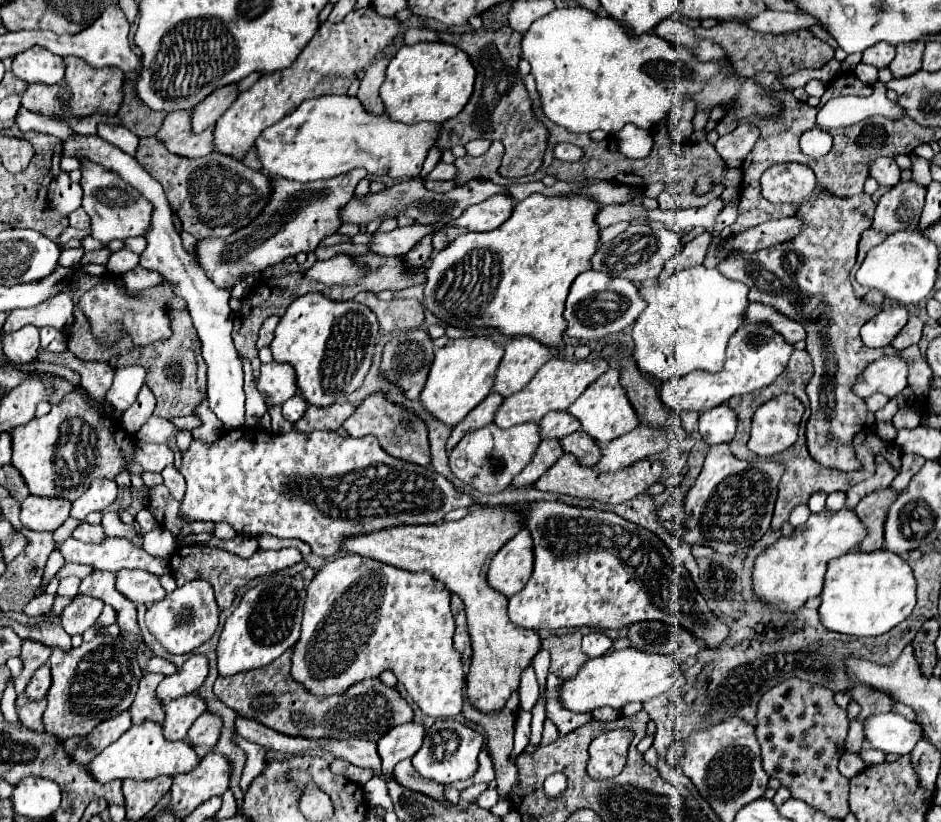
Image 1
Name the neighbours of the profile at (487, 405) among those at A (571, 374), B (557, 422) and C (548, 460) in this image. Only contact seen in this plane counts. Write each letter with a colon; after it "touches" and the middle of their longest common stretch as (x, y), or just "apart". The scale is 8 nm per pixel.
A: touches (496, 410)
B: apart
C: apart

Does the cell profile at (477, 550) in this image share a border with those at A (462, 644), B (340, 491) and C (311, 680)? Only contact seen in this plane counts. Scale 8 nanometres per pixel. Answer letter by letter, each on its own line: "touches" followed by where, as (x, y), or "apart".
A: touches (469, 634)
B: touches (386, 528)
C: touches (401, 568)

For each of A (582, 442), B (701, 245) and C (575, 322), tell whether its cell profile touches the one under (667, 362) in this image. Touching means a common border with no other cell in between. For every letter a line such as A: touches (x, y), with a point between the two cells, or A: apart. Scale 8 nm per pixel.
A: apart
B: touches (682, 269)
C: touches (644, 306)

